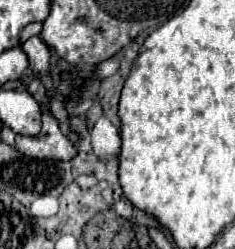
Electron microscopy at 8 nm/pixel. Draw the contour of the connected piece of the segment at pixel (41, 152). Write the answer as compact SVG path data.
M42 106L42 132L38 136L16 136L16 148L30 158L48 160L72 160L76 156L76 146L62 134L58 122L48 118Z

